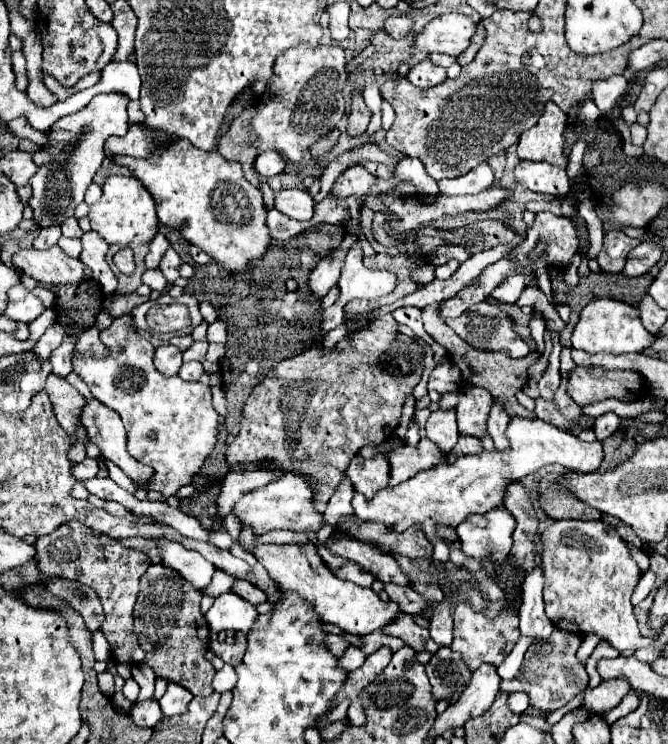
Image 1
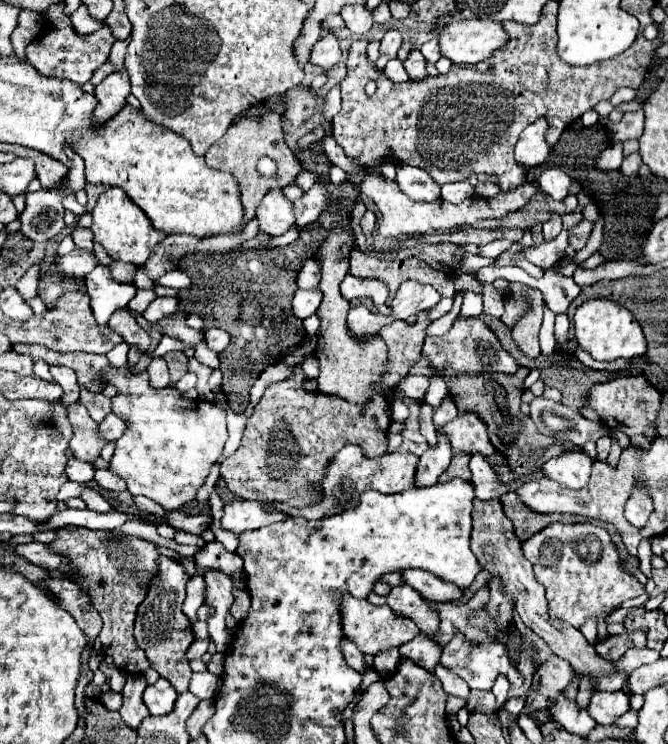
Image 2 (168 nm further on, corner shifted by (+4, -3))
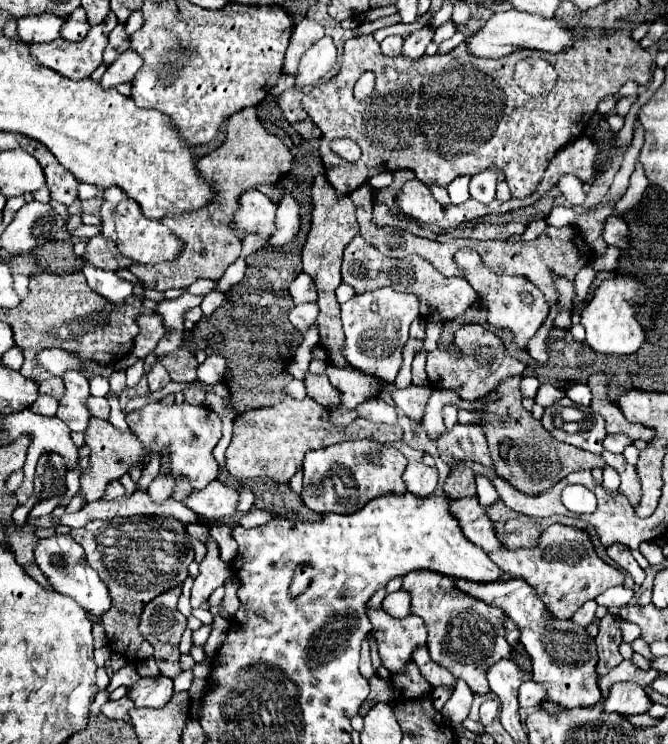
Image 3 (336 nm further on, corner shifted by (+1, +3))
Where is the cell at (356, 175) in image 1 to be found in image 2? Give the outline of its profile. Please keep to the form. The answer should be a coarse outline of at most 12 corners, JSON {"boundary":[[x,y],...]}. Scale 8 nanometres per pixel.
{"boundary":[[315,184],[293,202],[293,226],[303,230],[325,210],[325,186]]}

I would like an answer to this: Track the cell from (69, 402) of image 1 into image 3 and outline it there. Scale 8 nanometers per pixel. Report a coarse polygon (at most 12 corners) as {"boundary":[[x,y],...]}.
{"boundary":[[92,418],[84,436],[90,468],[80,476],[88,502],[140,466],[144,448],[132,432]]}

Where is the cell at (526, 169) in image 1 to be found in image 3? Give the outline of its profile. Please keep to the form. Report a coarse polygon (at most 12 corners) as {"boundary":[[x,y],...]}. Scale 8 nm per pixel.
{"boundary":[[562,176],[556,184],[574,206],[584,202],[582,182],[576,176]]}

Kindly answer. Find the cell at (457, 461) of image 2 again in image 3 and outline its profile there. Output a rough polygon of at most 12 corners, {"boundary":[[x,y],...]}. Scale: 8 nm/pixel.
{"boundary":[[452,464],[444,482],[450,498],[476,494],[474,472],[464,464]]}

